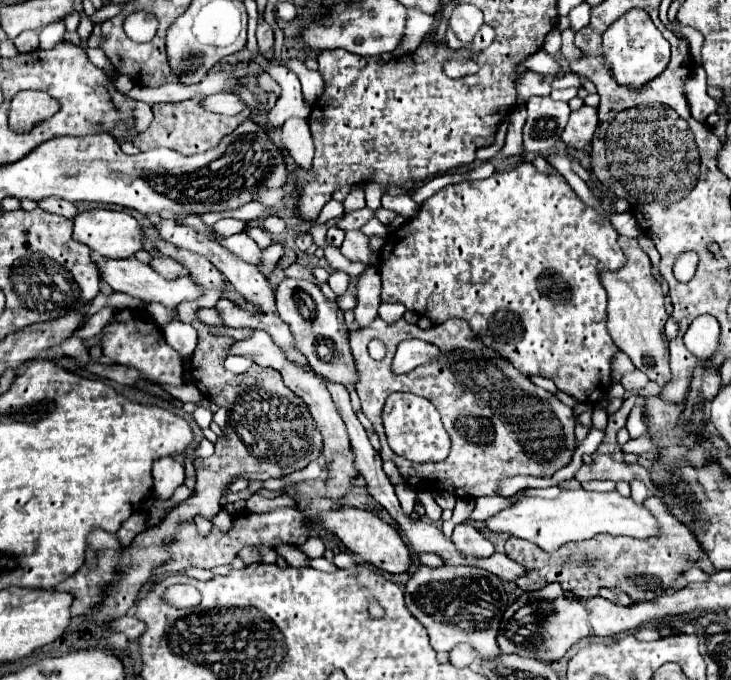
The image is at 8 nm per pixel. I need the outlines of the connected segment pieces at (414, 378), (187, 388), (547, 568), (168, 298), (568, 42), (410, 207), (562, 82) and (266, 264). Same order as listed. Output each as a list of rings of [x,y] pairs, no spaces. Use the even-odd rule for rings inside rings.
[[[376,318],[368,328],[350,332],[350,348],[358,370],[356,392],[362,402],[362,412],[380,436],[380,456],[382,460],[392,460],[404,482],[414,490],[428,490],[432,494],[450,492],[456,498],[496,496],[506,478],[548,478],[570,464],[576,444],[576,418],[572,408],[562,404],[556,396],[550,396],[544,388],[532,384],[532,380],[518,372],[506,358],[486,348],[480,338],[474,336],[466,320],[454,318],[430,330],[420,330],[406,320],[386,324],[382,318]],[[372,338],[378,338],[386,346],[386,356],[382,360],[372,360],[368,354],[368,342]],[[406,338],[420,338],[436,344],[442,350],[440,358],[408,374],[394,374],[392,358],[398,344]],[[392,392],[412,392],[428,398],[436,406],[452,438],[452,450],[446,460],[410,462],[390,450],[382,426],[382,408]]]
[[[184,384],[184,386],[176,388],[176,390],[172,390],[170,386],[164,386],[164,390],[170,392],[176,400],[182,400],[182,402],[194,402],[194,404],[198,404],[198,402],[202,402],[202,398],[204,398],[194,384]]]
[[[650,496],[648,500],[652,506],[652,516],[658,520],[658,534],[644,540],[630,536],[596,534],[590,540],[568,542],[556,554],[544,554],[544,550],[532,546],[532,542],[508,538],[506,554],[528,568],[528,574],[524,578],[518,578],[516,584],[524,592],[532,592],[544,588],[550,582],[560,582],[564,590],[576,592],[578,598],[596,596],[598,588],[602,586],[626,592],[632,598],[632,602],[654,598],[656,590],[672,586],[678,578],[682,578],[682,574],[688,568],[692,568],[698,560],[706,558],[708,552],[696,540],[694,532],[686,524],[682,524],[660,498]]]
[[[94,258],[98,262],[98,268],[102,272],[102,278],[116,290],[124,292],[128,296],[140,298],[144,302],[160,302],[166,308],[176,308],[182,302],[192,302],[202,298],[202,288],[190,278],[190,276],[178,276],[178,278],[164,278],[158,272],[154,272],[148,264],[136,260],[136,258],[126,258],[126,260],[110,260],[110,258]]]
[[[564,30],[562,32],[562,48],[560,48],[560,56],[564,62],[572,62],[580,58],[580,50],[574,44],[574,32],[572,30]]]
[[[384,194],[381,202],[384,208],[390,208],[390,210],[398,212],[398,214],[404,216],[406,220],[408,220],[408,218],[414,218],[416,212],[420,210],[420,206],[418,206],[410,196],[390,196],[390,194]]]
[[[568,70],[566,74],[556,76],[552,80],[552,86],[580,86],[580,82],[582,82],[582,78],[578,74],[574,74],[572,70]]]
[[[272,243],[267,249],[262,250],[262,263],[260,270],[269,277],[284,253],[284,246],[280,243]]]

